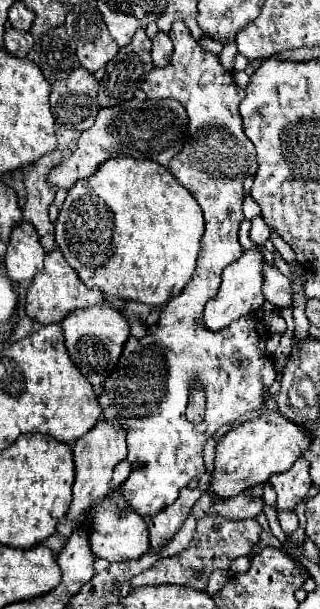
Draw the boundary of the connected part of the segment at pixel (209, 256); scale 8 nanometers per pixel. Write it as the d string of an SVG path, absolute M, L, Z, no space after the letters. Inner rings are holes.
M180 21L174 23L170 31L170 39L174 43L172 61L168 63L168 67L152 69L142 81L142 91L148 95L148 99L172 97L180 101L188 113L186 145L180 151L180 155L172 159L168 171L196 197L198 205L204 211L206 231L200 241L202 249L196 261L196 271L188 287L184 287L184 291L166 305L166 309L160 315L160 323L156 327L150 327L144 339L136 339L136 337L128 339L114 373L104 383L104 393L98 397L100 407L102 407L102 417L114 425L124 425L128 429L128 461L134 463L134 471L128 477L128 481L120 485L120 489L126 501L130 503L130 507L134 507L140 515L156 515L166 505L176 501L182 487L186 487L192 479L200 479L204 473L202 449L206 441L222 425L238 423L244 419L246 413L260 409L262 399L264 399L264 385L272 385L276 379L274 363L264 349L268 333L260 319L256 319L254 315L244 315L238 321L234 321L230 327L218 333L204 329L202 319L200 319L206 299L212 299L220 287L222 261L238 259L244 253L238 243L238 227L240 227L240 221L244 219L242 215L244 193L242 193L242 185L238 185L236 181L256 175L256 169L258 169L254 145L244 135L242 117L238 113L238 105L246 93L242 87L234 83L232 75L222 67L218 55L202 49L198 41L192 39L184 23ZM194 379L202 381L206 387L206 415L204 415L204 421L200 421L198 425L192 425L184 415L186 405L188 405L188 389Z

